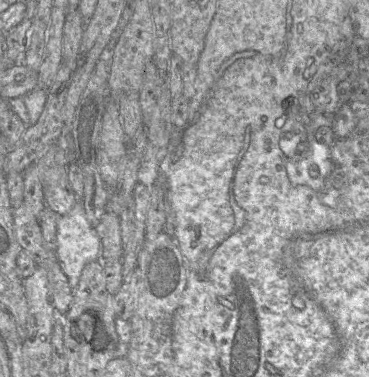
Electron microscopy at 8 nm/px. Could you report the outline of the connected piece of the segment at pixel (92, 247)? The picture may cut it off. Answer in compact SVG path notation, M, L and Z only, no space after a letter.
M81 201L57 222L56 254L63 272L74 289L85 265L102 260L102 245L96 227L86 217Z

